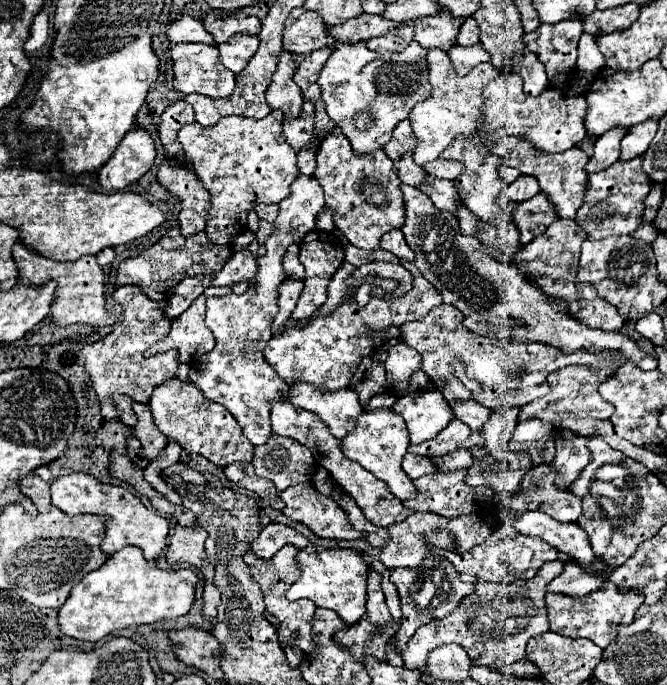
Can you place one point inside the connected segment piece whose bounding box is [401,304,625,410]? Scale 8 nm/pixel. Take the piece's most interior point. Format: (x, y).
(439, 336)

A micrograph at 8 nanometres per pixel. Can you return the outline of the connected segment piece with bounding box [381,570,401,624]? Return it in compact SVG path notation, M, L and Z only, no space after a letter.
M385 570L385 574L383 574L381 588L383 588L383 594L385 594L385 598L387 598L389 612L391 612L391 616L395 618L395 622L399 624L399 622L401 622L401 602L399 602L399 596L397 596L395 586L389 582L389 570Z

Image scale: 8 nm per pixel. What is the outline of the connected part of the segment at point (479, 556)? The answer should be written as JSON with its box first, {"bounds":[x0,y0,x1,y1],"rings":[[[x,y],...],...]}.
{"bounds":[445,524,559,584],"rings":[[[507,524],[493,530],[491,536],[483,544],[471,548],[463,556],[445,552],[445,558],[461,574],[461,580],[471,582],[471,584],[477,584],[477,582],[503,582],[503,584],[509,584],[509,582],[515,582],[515,580],[529,580],[537,574],[537,570],[545,562],[557,560],[557,556],[559,556],[559,552],[553,546],[549,546],[547,542],[543,542],[539,538],[523,536]]]}

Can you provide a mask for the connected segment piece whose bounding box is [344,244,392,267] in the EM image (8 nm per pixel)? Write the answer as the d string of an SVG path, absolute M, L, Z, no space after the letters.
M348 244L346 249L344 247L344 260L353 264L355 267L372 262L372 261L392 261L389 253L384 253L384 250L378 249L375 251L365 251L358 249L352 244Z

